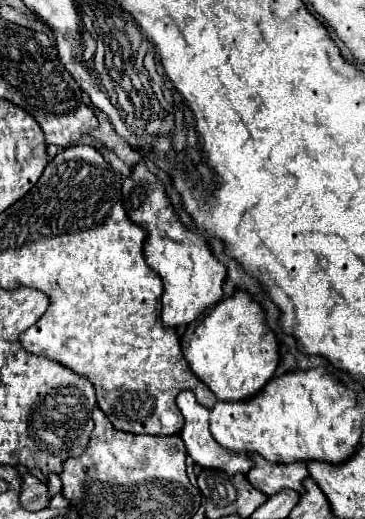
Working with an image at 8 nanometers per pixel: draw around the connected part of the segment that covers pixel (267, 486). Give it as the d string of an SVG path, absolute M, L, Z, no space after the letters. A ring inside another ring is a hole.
M254 455L254 467L248 471L248 481L254 489L262 491L264 495L274 495L282 489L292 489L302 493L302 479L308 477L306 463L292 463L292 465L276 465L268 463L264 457Z

